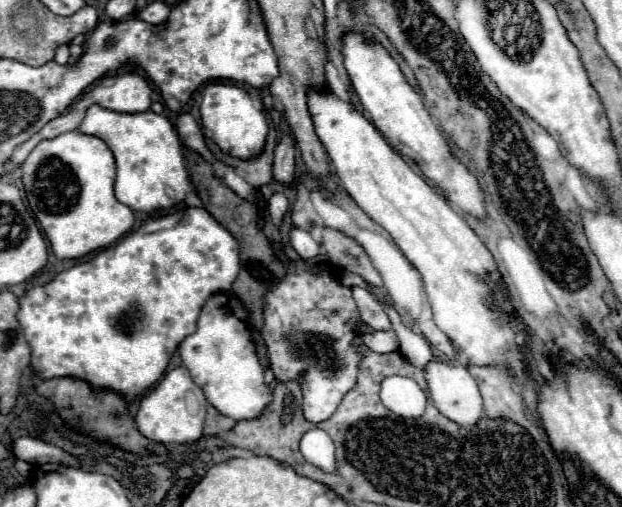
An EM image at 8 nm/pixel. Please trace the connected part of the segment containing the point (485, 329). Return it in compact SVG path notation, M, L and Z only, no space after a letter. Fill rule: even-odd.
M327 88L309 90L307 104L315 132L347 194L367 216L391 234L401 252L421 272L435 324L449 336L467 364L509 364L523 374L521 358L511 352L499 354L499 350L507 344L523 346L525 334L521 332L521 324L513 318L487 306L491 284L499 282L499 274L489 250L467 226L463 216L455 212L425 178L411 170L355 104L341 100Z

